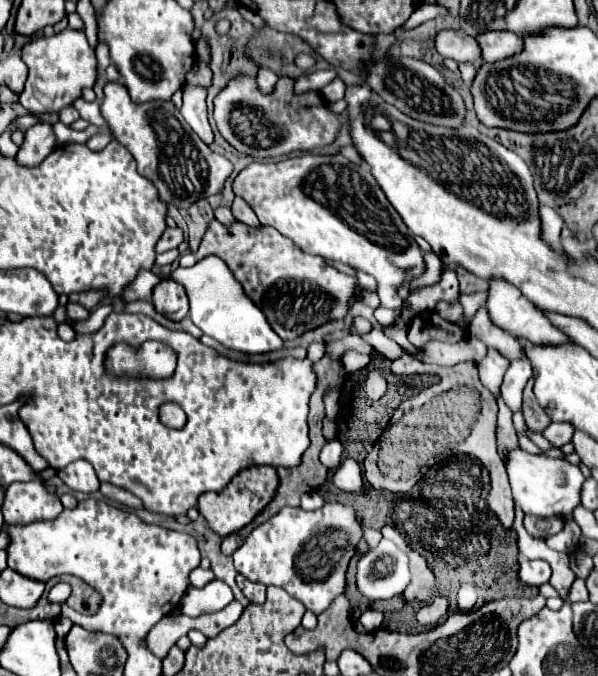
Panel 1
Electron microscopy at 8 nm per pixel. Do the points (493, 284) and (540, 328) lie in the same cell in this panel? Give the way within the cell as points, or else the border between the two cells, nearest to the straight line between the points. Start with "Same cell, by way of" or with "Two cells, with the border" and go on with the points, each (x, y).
Same cell, by way of (520, 311)

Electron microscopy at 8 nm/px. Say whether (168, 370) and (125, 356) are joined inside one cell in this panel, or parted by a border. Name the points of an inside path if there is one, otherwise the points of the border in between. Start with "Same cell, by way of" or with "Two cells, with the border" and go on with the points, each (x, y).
Same cell, by way of (147, 360)

